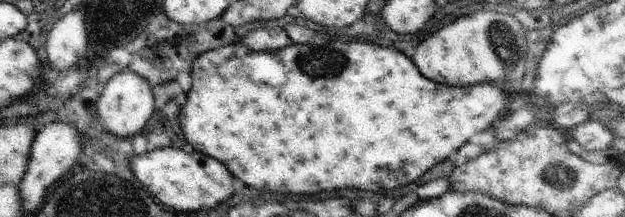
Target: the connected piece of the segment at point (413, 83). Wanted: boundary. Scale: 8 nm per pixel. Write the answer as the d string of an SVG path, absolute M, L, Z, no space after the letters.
M354 26L347 27L329 27L329 29L343 29L345 35L327 35L325 31L319 33L322 39L327 41L325 45L313 44L291 44L286 48L277 50L273 55L271 53L255 52L251 48L245 47L243 41L236 44L229 44L214 50L203 52L192 63L192 70L189 72L192 76L192 87L187 94L187 103L183 105L179 112L179 121L186 140L191 143L195 151L218 159L225 167L231 171L235 179L245 181L247 185L255 189L265 189L273 193L285 193L285 195L319 195L325 191L339 191L339 189L365 189L373 193L385 193L393 191L399 187L405 187L419 179L427 169L435 167L437 163L445 161L449 153L457 151L463 147L472 135L488 129L506 113L509 107L508 97L505 96L504 86L498 84L484 83L475 85L473 91L471 87L439 87L437 83L427 81L419 75L417 67L399 51L395 49L385 49L377 45L367 45L367 43L349 43L351 40Z

